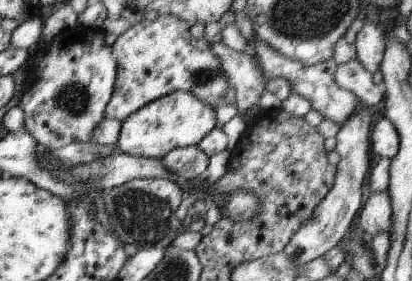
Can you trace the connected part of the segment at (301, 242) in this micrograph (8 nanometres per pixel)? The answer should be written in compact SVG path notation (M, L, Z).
M368 106L354 109L354 113L340 125L334 136L336 142L334 151L338 153L339 161L335 165L336 173L332 187L328 193L312 209L308 223L304 223L284 246L284 253L296 265L304 265L314 258L320 258L349 232L350 221L354 219L356 211L363 203L362 181L368 169L368 145L370 133L370 111Z

